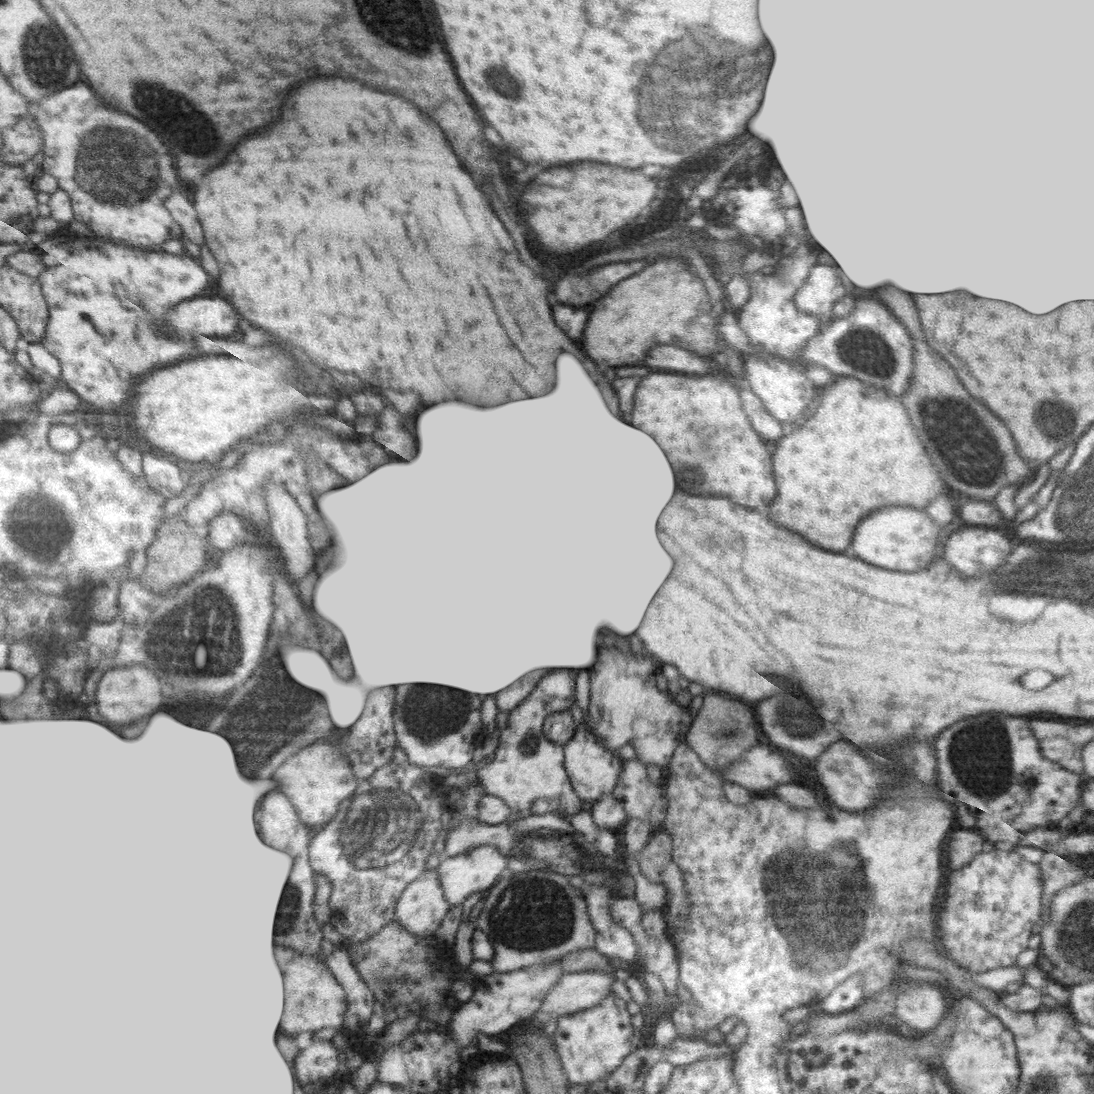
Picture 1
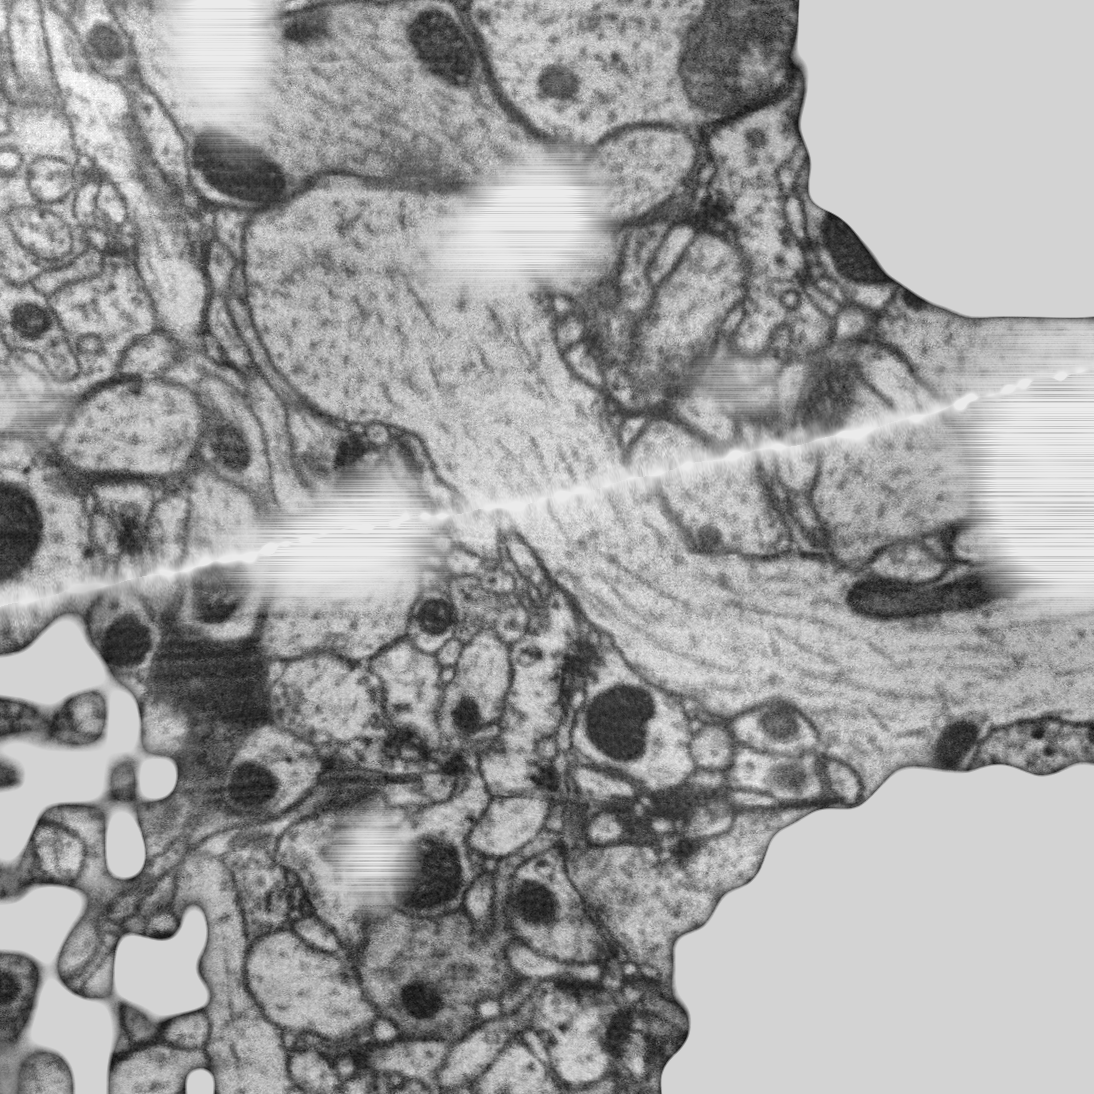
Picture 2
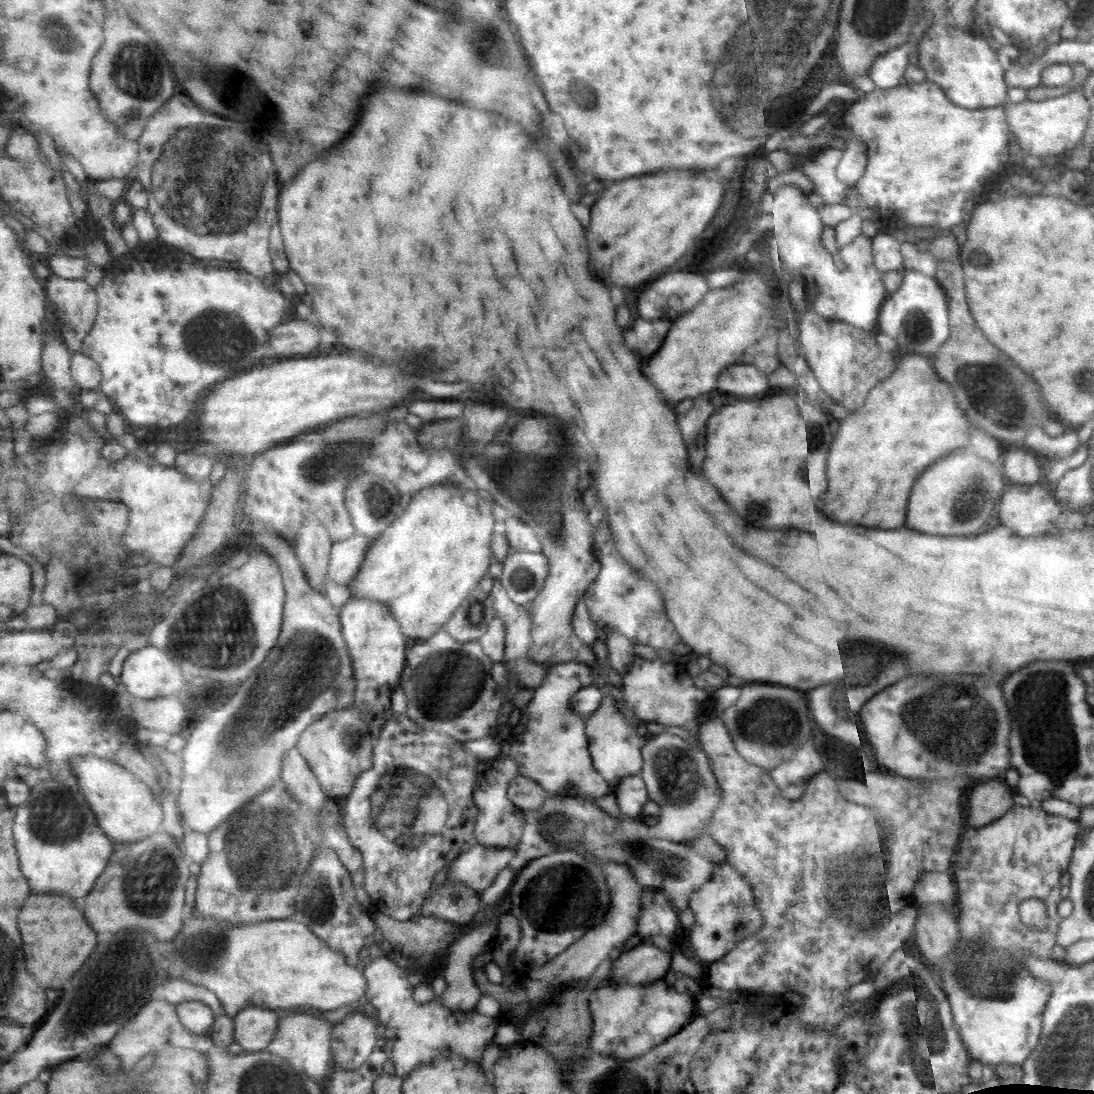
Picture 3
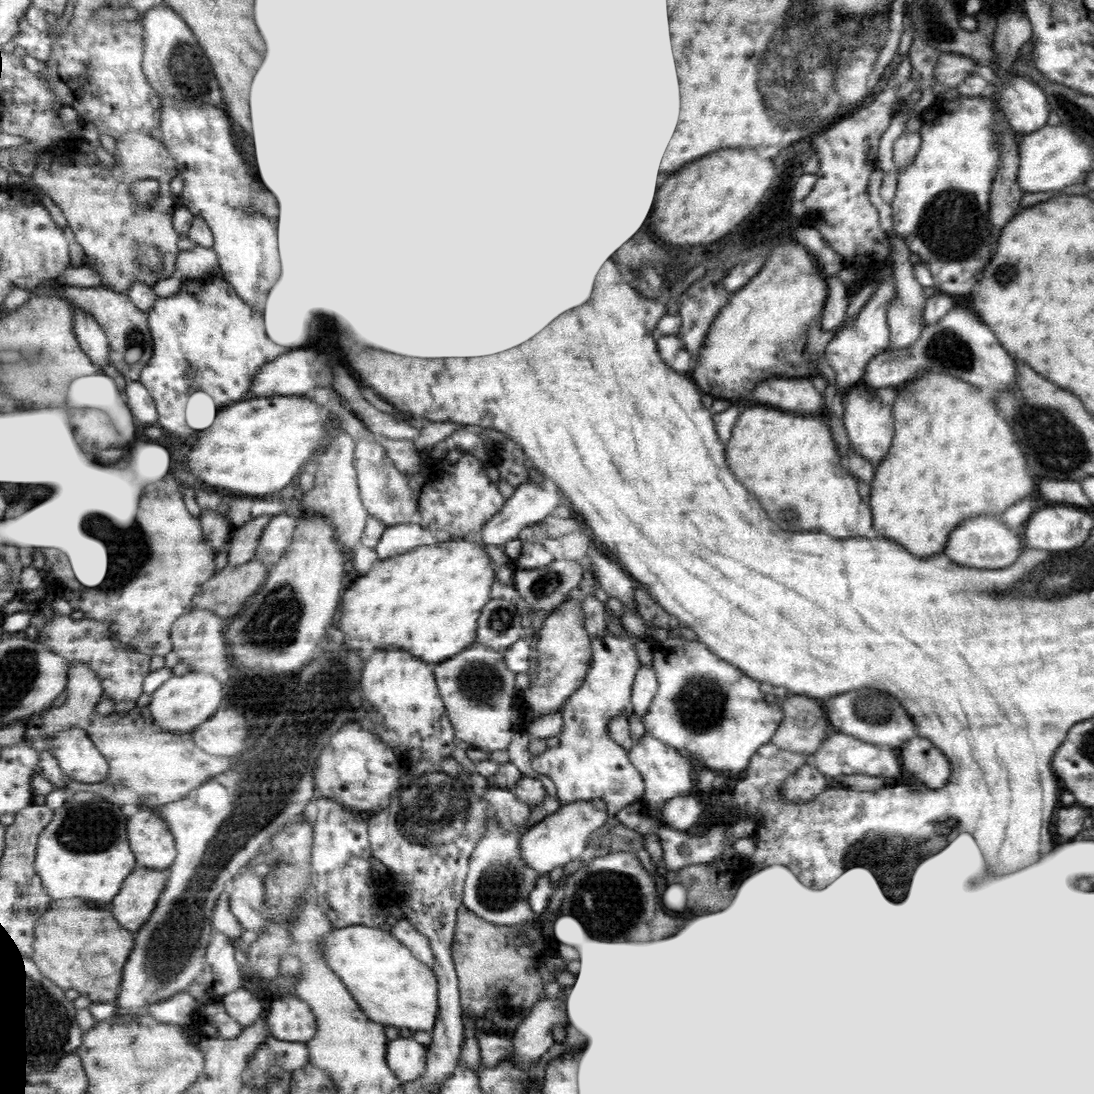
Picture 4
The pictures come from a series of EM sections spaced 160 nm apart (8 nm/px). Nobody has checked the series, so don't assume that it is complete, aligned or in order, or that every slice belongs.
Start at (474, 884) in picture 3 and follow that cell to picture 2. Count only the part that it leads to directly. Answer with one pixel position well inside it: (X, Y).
(512, 822)

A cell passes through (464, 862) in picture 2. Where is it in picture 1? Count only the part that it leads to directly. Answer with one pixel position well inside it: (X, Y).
(422, 910)

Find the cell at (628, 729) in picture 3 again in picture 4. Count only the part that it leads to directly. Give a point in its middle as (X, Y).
(668, 774)

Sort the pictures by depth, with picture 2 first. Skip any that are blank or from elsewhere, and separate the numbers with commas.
2, 4, 1, 3

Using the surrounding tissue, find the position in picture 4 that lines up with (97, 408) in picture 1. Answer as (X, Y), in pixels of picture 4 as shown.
(181, 442)

